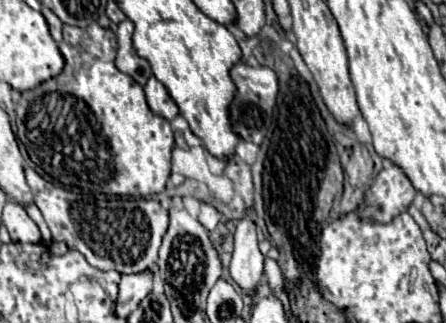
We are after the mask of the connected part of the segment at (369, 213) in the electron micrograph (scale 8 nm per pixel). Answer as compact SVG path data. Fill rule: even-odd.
M392 165L390 169L382 169L374 183L364 191L364 199L360 201L356 215L370 223L392 223L400 213L408 211L416 197L416 189L408 181L408 177L400 171L400 167Z

